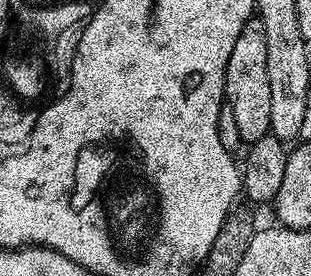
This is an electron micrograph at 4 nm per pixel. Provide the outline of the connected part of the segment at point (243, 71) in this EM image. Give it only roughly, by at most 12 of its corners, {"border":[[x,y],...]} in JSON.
{"border":[[258,17],[226,61],[224,98],[245,144],[270,132],[266,33]]}

